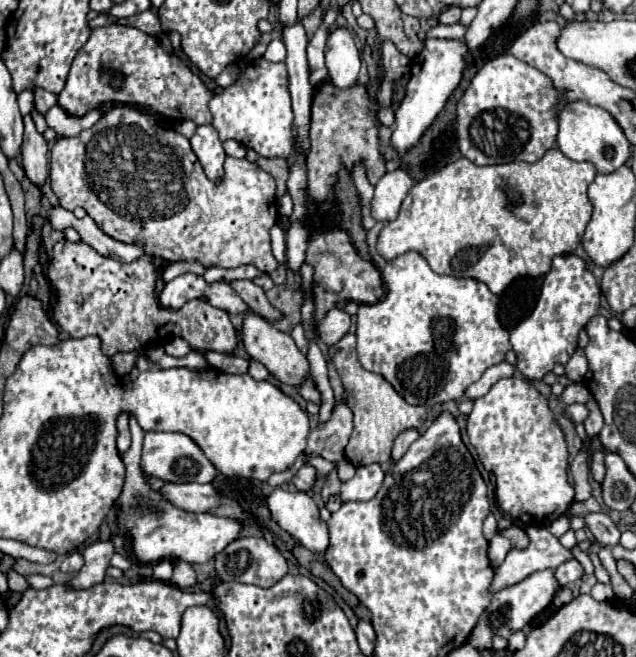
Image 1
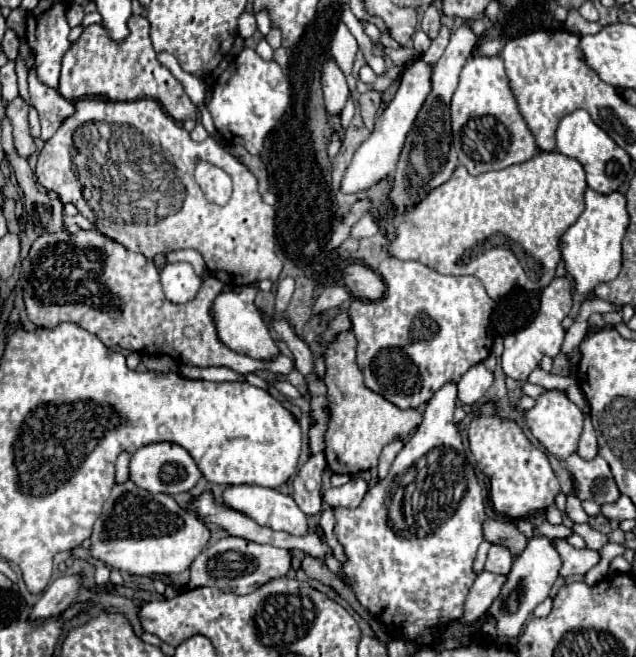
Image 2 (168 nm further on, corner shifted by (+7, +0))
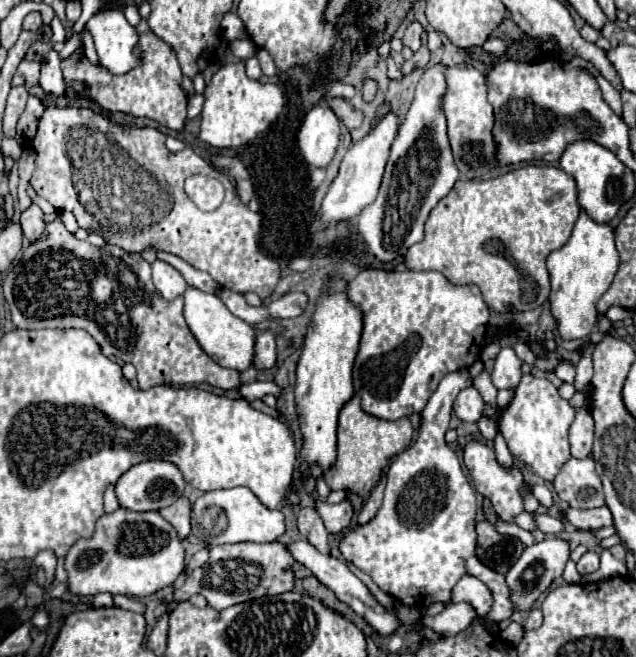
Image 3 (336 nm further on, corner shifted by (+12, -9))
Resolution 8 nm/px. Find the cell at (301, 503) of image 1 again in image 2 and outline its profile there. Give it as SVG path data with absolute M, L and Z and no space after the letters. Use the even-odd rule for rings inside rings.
M233 485L223 493L225 505L233 507L235 511L241 511L243 515L249 515L253 521L271 527L275 531L285 531L291 535L307 535L309 533L309 523L307 523L307 515L297 507L295 499L291 495L285 495L277 489L267 489L267 487L259 487L259 485Z

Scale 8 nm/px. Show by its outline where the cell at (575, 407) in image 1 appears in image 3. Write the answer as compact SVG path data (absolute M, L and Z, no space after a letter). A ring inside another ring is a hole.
M524 374L514 390L514 398L498 420L498 432L504 436L512 456L524 462L546 482L552 482L562 464L570 458L568 428L574 420L574 414L576 410L568 404L568 400L560 398L556 386L548 378Z

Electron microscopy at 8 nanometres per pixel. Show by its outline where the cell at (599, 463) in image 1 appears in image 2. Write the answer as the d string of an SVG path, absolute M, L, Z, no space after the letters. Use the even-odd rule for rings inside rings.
M585 417L585 427L583 427L583 435L579 439L577 455L585 461L591 461L593 457L597 457L597 437L595 437L595 429L593 429L589 417Z

